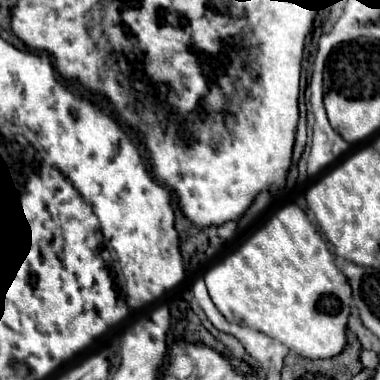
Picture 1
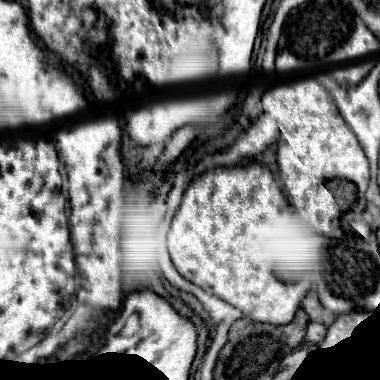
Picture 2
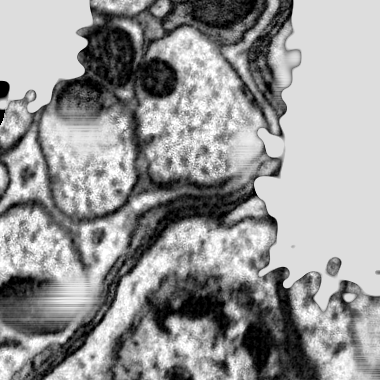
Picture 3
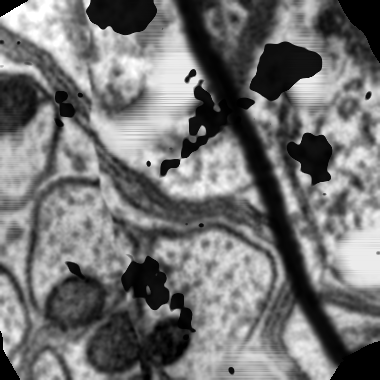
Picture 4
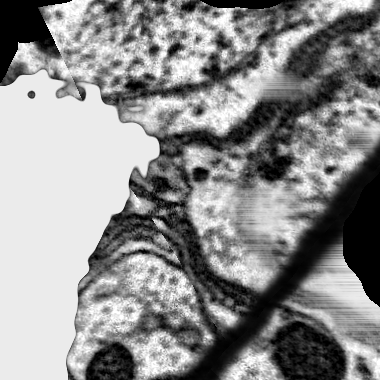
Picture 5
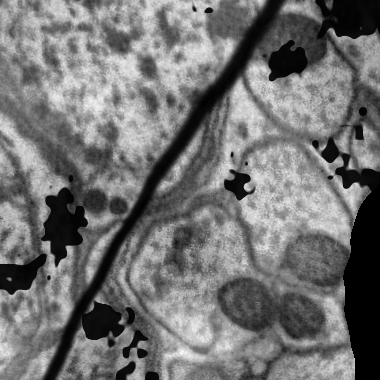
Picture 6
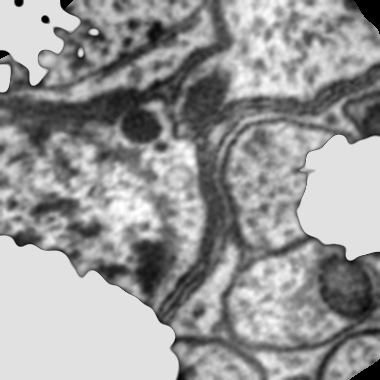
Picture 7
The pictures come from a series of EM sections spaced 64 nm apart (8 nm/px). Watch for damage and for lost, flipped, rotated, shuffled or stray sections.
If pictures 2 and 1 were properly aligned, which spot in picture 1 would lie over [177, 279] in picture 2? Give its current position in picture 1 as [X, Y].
[219, 317]

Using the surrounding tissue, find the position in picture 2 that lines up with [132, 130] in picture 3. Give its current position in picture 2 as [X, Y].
[298, 209]

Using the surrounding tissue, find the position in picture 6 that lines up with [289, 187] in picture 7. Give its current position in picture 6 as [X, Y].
[198, 272]

